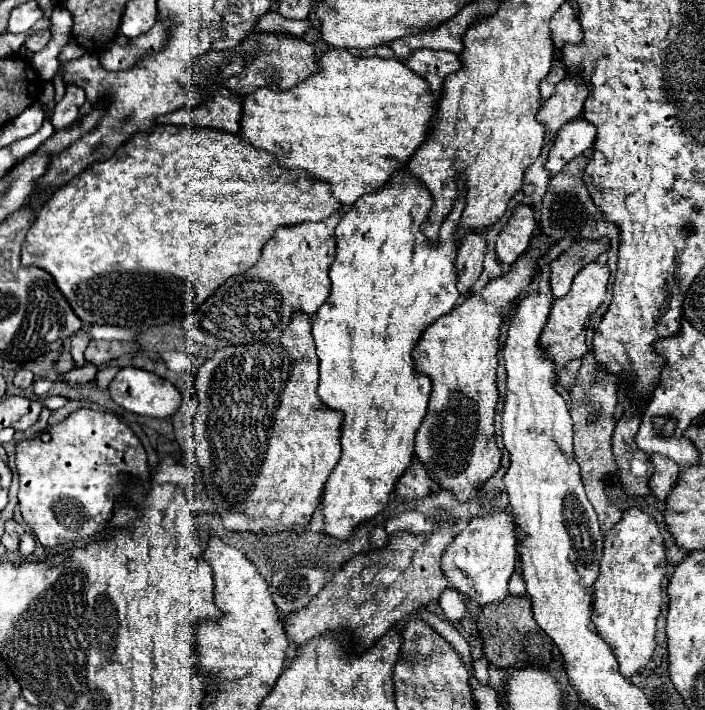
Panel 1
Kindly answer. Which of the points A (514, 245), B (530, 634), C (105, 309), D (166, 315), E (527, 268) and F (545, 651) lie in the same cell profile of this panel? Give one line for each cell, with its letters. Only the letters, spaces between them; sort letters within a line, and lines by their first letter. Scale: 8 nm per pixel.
A
B F
C D
E

